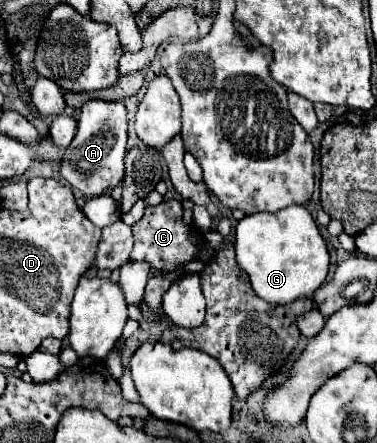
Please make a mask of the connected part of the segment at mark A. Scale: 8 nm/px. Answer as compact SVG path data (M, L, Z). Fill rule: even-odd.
M90 100L78 110L78 132L60 162L60 174L82 196L102 196L122 180L126 154L126 126L128 118L124 102Z

